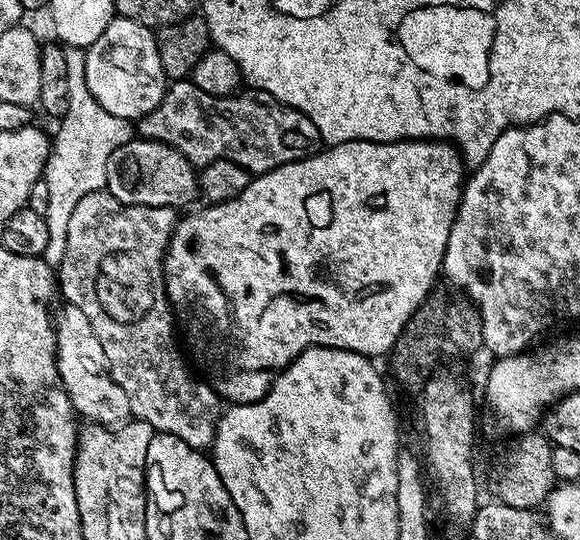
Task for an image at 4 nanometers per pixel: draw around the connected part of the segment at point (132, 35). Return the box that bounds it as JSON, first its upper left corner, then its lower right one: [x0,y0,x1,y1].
[84,16,168,121]

